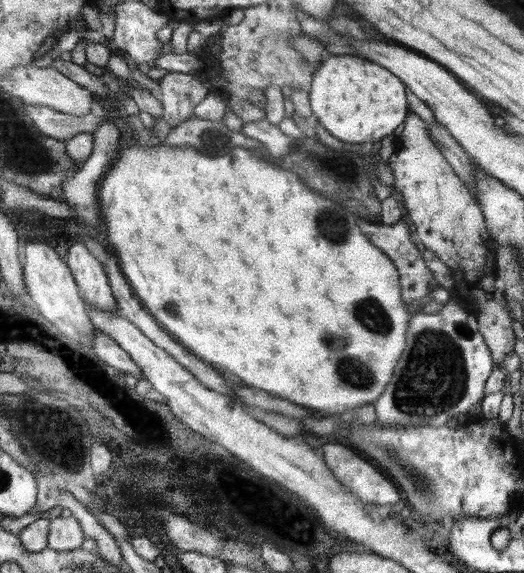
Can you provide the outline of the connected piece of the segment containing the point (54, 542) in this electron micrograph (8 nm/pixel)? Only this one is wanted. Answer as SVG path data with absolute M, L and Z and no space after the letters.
M54 517L48 523L48 548L62 552L71 551L84 542L81 525L76 518Z

